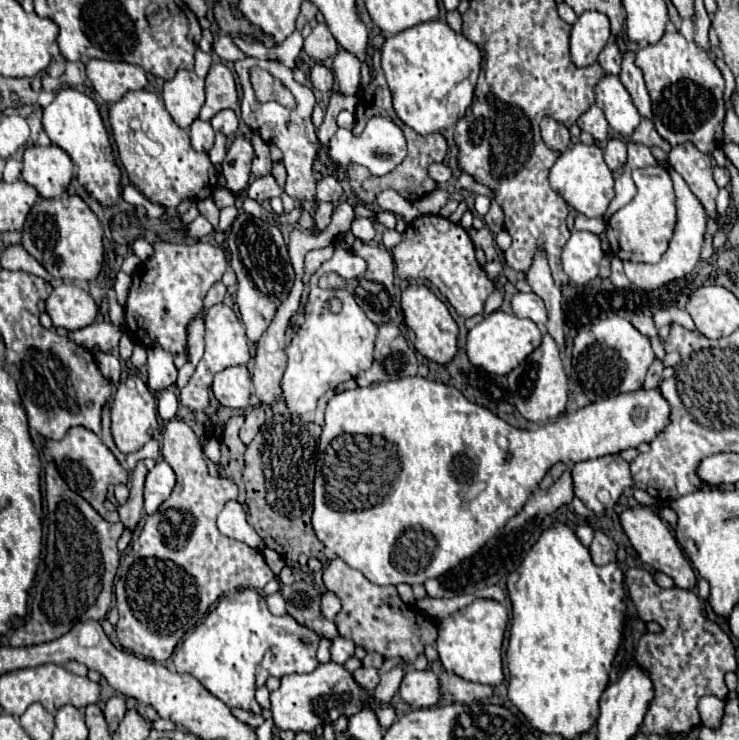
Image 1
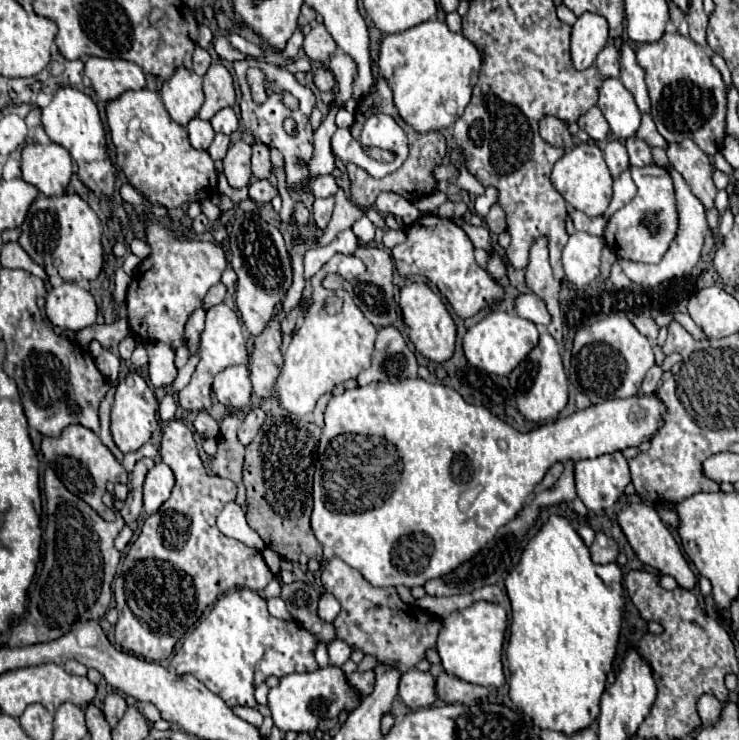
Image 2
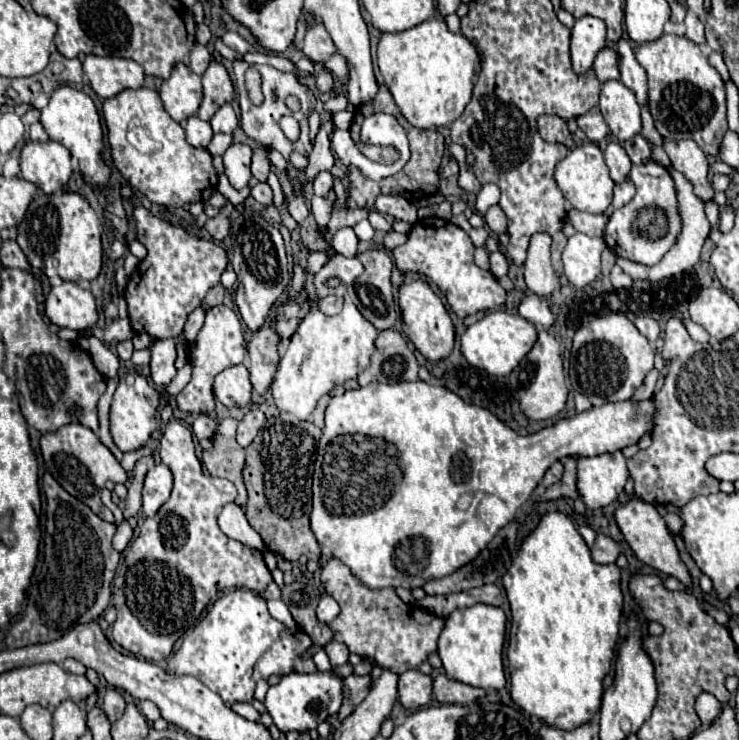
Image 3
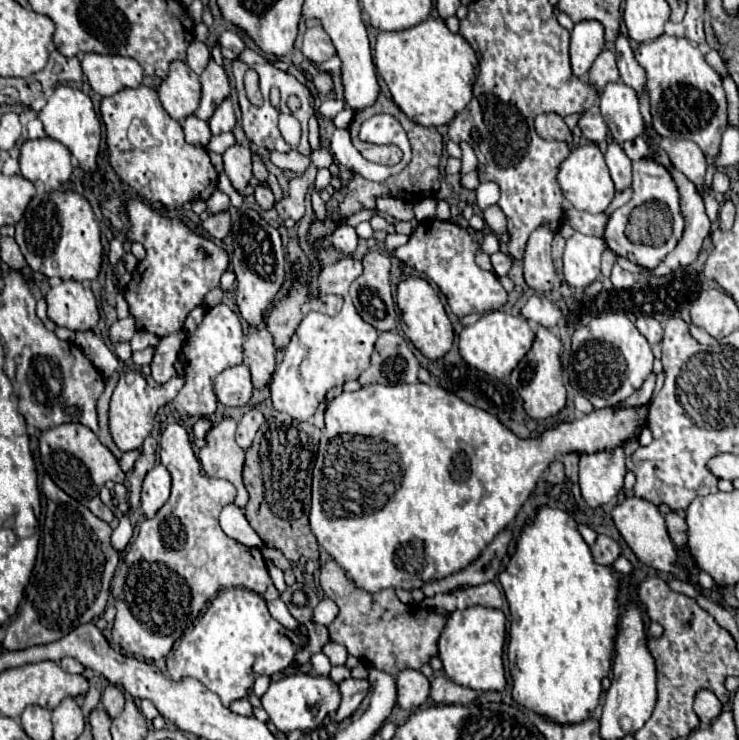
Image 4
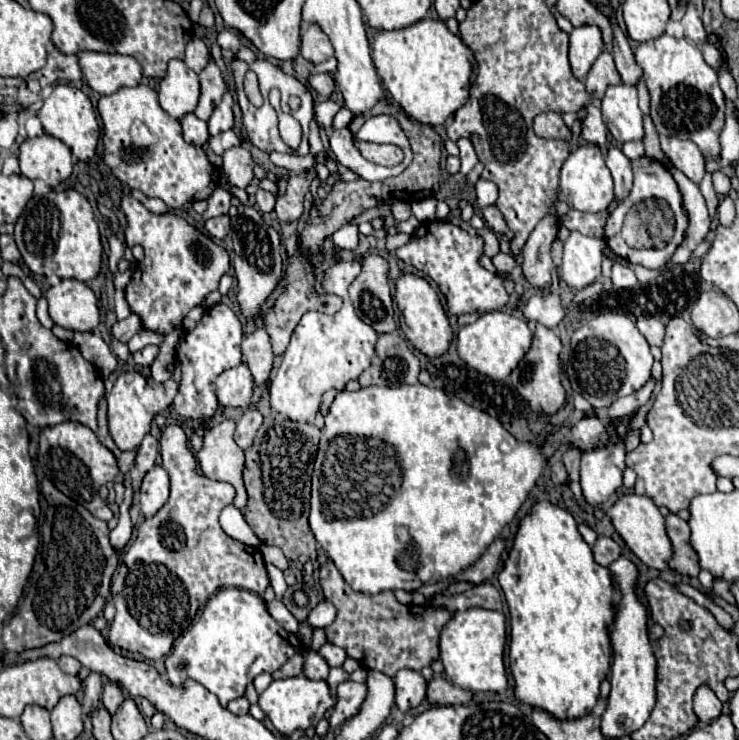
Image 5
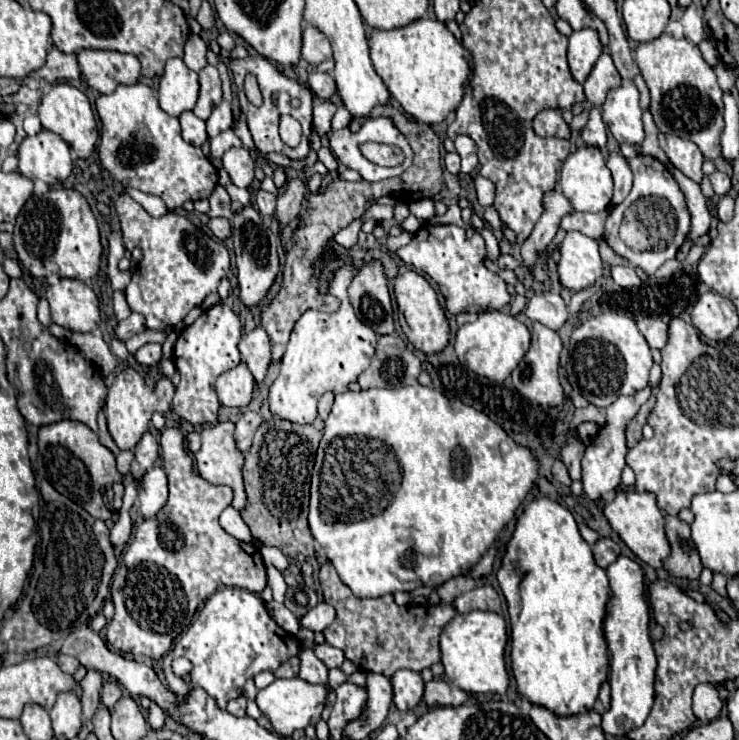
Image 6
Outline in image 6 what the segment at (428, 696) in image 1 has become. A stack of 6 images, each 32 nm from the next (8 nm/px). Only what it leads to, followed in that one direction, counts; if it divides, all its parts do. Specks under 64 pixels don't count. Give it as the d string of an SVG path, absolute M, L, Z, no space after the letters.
M398 670L392 678L394 688L394 704L398 710L412 710L422 702L424 694L424 680L414 670Z

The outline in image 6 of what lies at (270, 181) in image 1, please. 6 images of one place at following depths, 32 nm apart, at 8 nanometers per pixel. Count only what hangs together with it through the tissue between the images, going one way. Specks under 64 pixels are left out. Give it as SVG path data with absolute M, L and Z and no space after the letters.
M258 190L256 192L256 206L260 210L260 214L274 214L274 208L276 208L276 196L270 194L270 192L264 192L264 190Z

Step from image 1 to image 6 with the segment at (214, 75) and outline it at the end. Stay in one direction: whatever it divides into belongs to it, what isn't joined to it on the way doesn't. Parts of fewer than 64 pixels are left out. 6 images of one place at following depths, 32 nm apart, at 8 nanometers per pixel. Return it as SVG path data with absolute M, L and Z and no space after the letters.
M210 64L202 68L198 76L200 76L200 98L194 108L194 114L200 120L208 120L214 106L218 106L218 102L222 100L222 80L220 80L218 68Z

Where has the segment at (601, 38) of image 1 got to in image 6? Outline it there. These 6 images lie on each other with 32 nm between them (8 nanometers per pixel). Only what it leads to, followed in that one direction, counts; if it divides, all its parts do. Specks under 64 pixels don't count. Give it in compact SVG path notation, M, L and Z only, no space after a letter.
M582 28L572 32L568 44L568 64L574 80L584 82L600 54L602 54L602 44L596 30Z

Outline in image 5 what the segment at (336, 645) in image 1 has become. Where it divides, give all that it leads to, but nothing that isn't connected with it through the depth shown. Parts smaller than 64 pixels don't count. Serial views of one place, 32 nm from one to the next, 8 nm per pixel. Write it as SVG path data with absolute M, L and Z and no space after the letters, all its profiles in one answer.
M326 642L322 648L320 648L320 654L328 660L328 664L334 668L334 666L342 666L344 660L346 660L346 650L342 650L340 646L334 646L330 642Z

